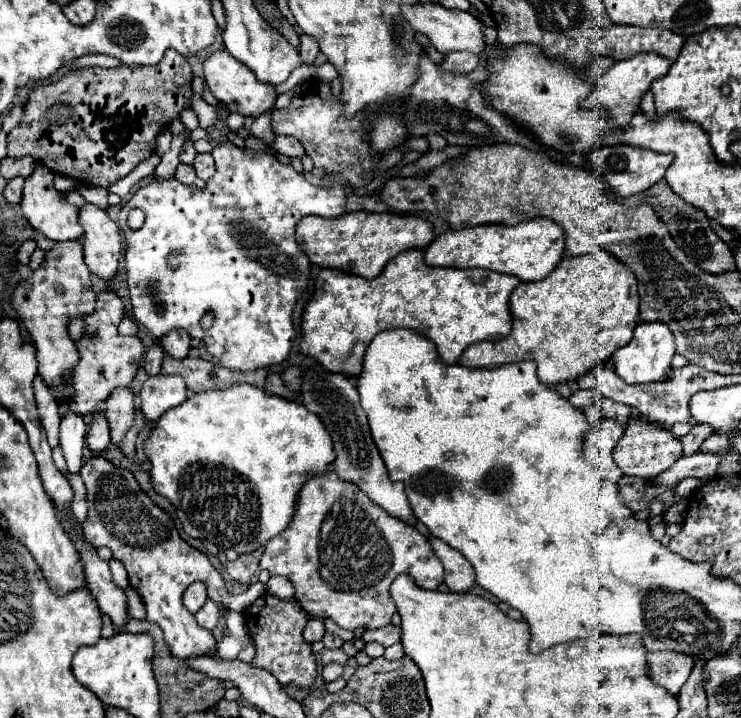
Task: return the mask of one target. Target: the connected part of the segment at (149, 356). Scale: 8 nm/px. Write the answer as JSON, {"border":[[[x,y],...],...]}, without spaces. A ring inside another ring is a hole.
{"border":[[[155,341],[147,353],[145,353],[145,361],[143,361],[143,367],[149,375],[157,375],[161,371],[161,365],[163,365],[163,355],[165,355],[165,349],[161,345],[161,341]]]}

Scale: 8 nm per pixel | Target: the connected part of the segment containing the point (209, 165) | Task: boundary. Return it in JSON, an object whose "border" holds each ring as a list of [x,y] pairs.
{"border":[[[201,153],[195,157],[195,163],[193,163],[195,171],[197,171],[197,177],[207,181],[209,177],[213,177],[213,171],[215,171],[215,161],[211,157],[211,153]]]}

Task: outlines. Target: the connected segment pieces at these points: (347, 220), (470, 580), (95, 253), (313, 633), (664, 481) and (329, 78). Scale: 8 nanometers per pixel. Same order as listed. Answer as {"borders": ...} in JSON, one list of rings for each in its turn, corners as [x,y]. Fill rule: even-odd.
{"borders":[[[[345,213],[333,219],[323,219],[309,215],[297,225],[297,243],[307,253],[311,263],[319,267],[333,267],[347,273],[357,273],[361,277],[373,279],[383,267],[401,251],[407,249],[425,249],[433,241],[433,225],[415,215],[397,215],[397,213]]],[[[429,535],[427,541],[445,567],[445,585],[451,591],[469,591],[475,583],[475,569],[469,565],[469,561],[459,551],[445,545],[441,539],[435,539],[433,535]]],[[[97,205],[79,207],[79,223],[85,229],[83,249],[85,263],[93,275],[111,279],[121,255],[121,235],[117,223]]],[[[309,619],[305,629],[303,629],[303,639],[307,643],[313,643],[313,641],[321,641],[323,639],[323,633],[325,633],[325,625],[321,619]]],[[[693,453],[693,455],[683,455],[665,473],[661,473],[661,477],[657,477],[655,483],[661,485],[661,487],[665,487],[665,489],[673,489],[685,477],[713,479],[717,475],[721,459],[723,459],[721,453]]],[[[329,62],[322,64],[316,74],[315,79],[318,81],[332,82],[338,76],[336,68]]]]}

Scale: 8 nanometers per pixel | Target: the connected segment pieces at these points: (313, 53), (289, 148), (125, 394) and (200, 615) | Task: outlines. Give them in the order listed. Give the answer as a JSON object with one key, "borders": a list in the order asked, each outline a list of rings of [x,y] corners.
{"borders":[[[[301,33],[299,39],[301,39],[301,45],[299,45],[299,49],[301,49],[301,57],[305,57],[303,63],[313,63],[315,57],[317,57],[317,53],[319,53],[319,45],[317,45],[315,37]]],[[[277,135],[275,137],[273,149],[277,153],[287,155],[287,157],[301,157],[305,153],[305,149],[299,145],[299,141],[295,137],[285,137],[285,135]]],[[[119,387],[107,401],[107,421],[111,427],[111,441],[119,445],[125,433],[135,425],[135,407],[133,407],[133,391],[127,387]]],[[[207,601],[207,603],[203,605],[203,609],[199,609],[199,611],[195,613],[197,623],[199,623],[201,627],[209,629],[209,631],[217,627],[217,623],[221,621],[221,617],[223,617],[223,609],[221,609],[215,601]]]]}

